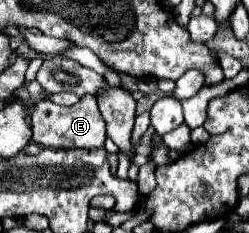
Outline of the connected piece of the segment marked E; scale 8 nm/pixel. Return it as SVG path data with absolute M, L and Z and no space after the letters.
M83 96L77 104L63 108L53 104L51 100L39 102L31 114L33 118L33 142L43 148L101 148L107 140L105 132L105 120L99 114L97 98L95 96Z

